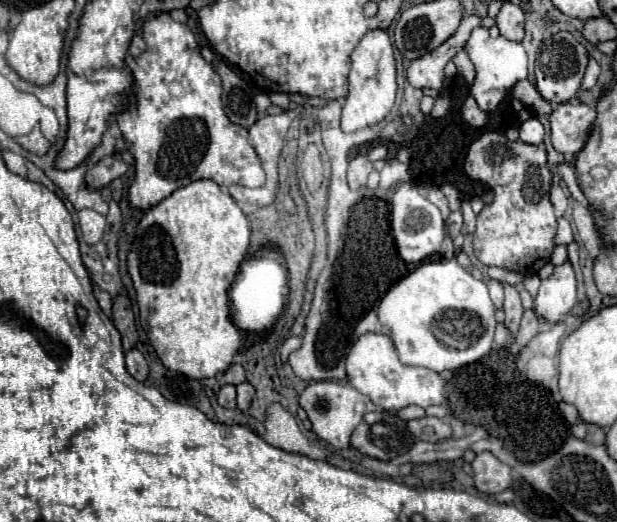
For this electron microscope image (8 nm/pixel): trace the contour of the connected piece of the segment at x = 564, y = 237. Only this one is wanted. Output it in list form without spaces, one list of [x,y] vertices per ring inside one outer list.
[[[559,218],[557,222],[559,222],[559,226],[557,226],[555,242],[557,242],[557,244],[565,244],[565,246],[567,246],[567,244],[573,240],[573,232],[571,232],[571,226],[569,226],[569,222],[567,222],[565,218]]]

